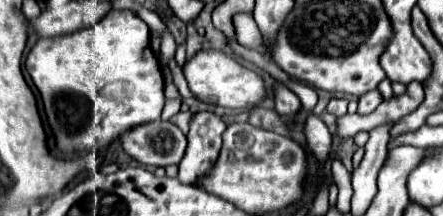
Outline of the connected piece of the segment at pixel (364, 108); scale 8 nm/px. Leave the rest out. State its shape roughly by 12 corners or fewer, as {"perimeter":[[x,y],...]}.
{"perimeter":[[377,89],[359,97],[359,115],[371,113],[381,101]]}

